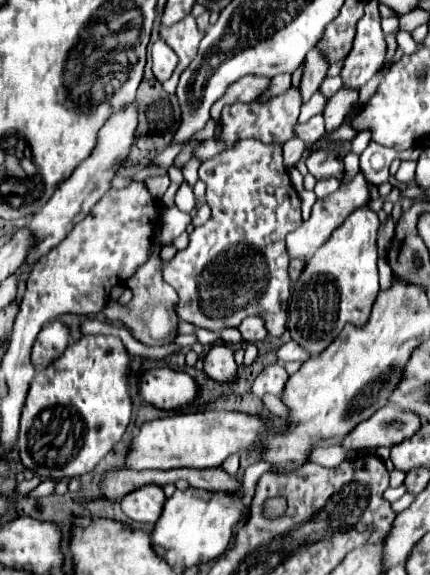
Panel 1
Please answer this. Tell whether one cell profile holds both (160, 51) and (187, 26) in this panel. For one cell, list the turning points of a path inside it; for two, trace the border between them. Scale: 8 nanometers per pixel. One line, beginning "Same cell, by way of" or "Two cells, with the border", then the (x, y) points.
Two cells, with the border (161, 38), (166, 40), (166, 43), (178, 56), (178, 64), (172, 76), (167, 81), (161, 82)

